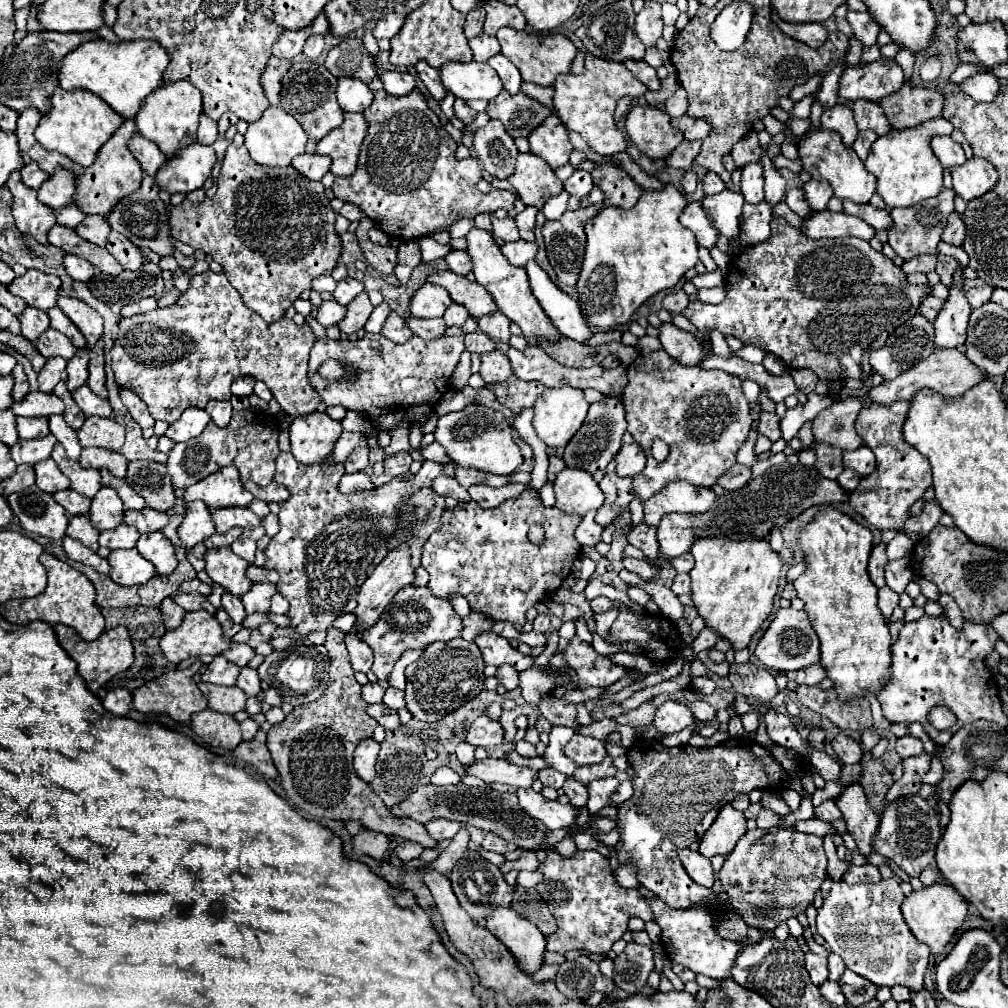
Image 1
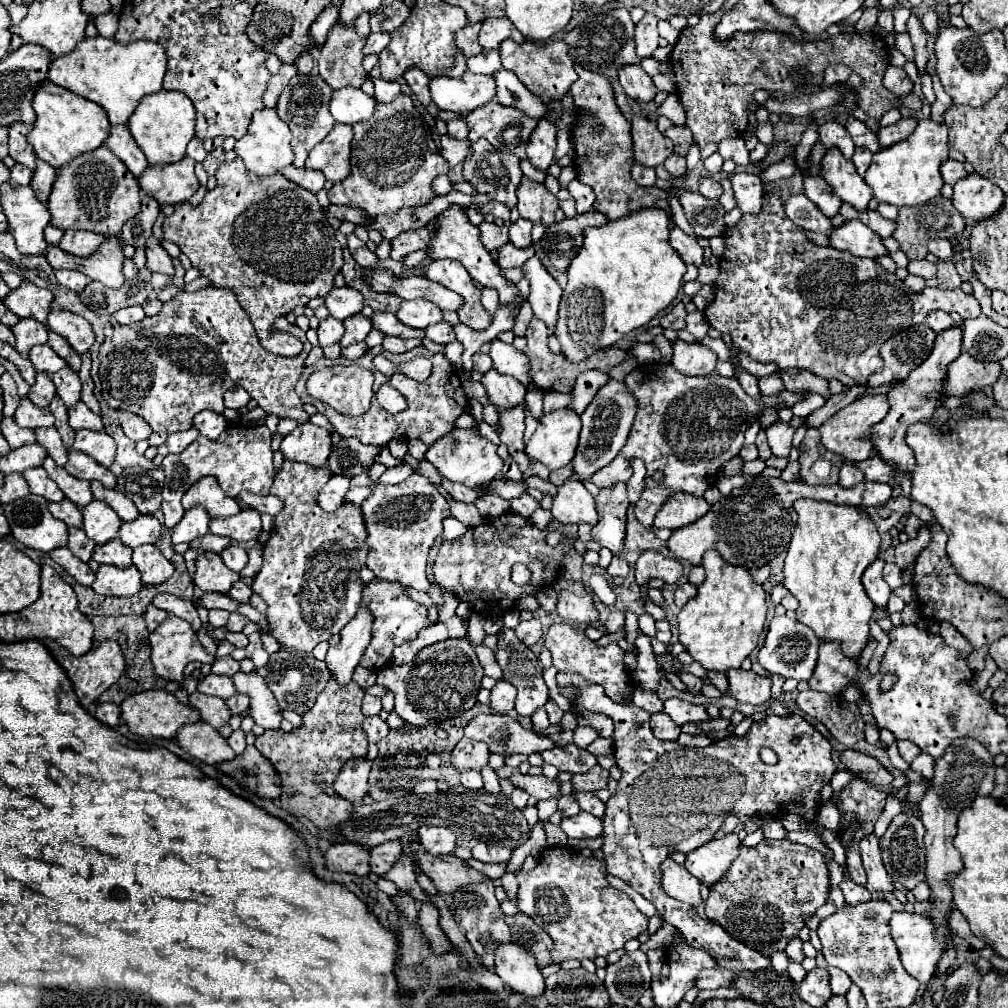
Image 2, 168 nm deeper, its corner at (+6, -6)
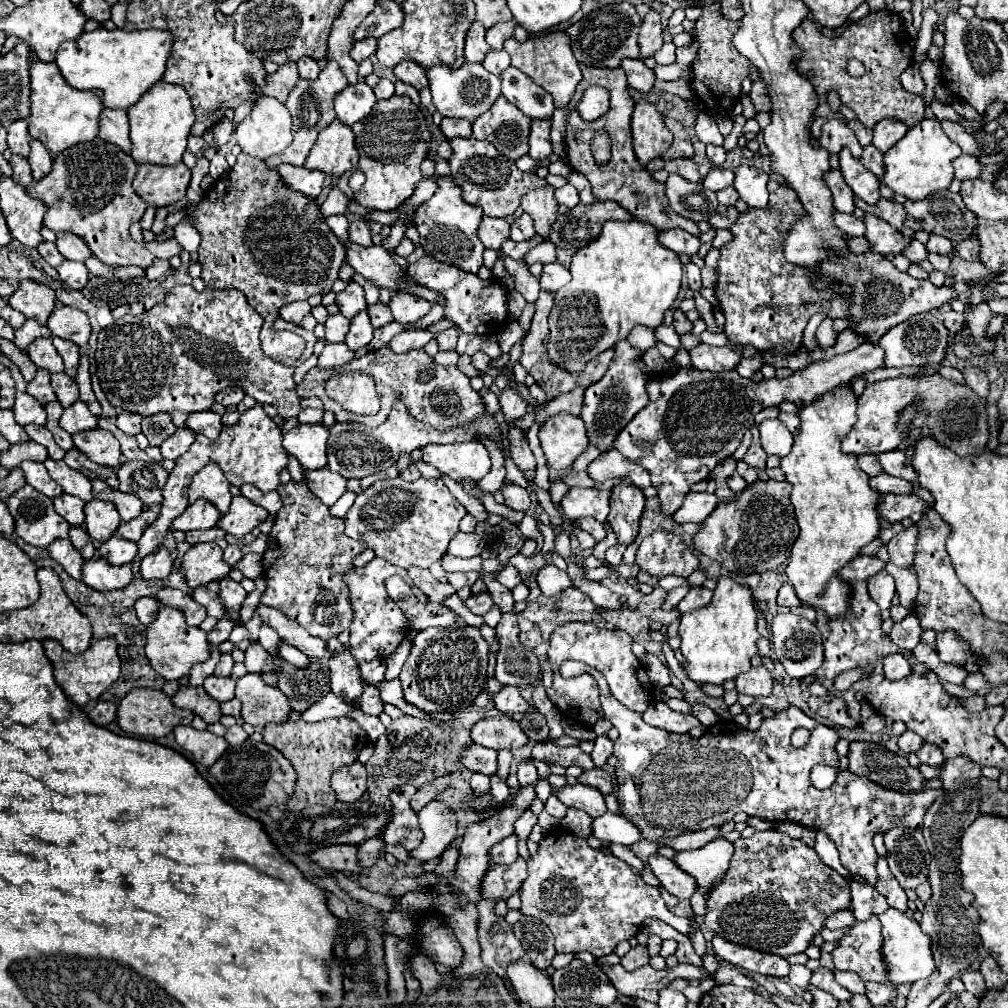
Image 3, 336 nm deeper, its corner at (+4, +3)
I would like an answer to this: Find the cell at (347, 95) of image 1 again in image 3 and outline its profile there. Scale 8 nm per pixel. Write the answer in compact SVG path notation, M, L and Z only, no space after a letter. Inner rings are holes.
M360 80L356 86L346 86L346 90L342 90L336 96L338 120L344 122L346 126L352 126L362 118L366 118L372 112L374 104L376 104L376 96L364 80Z

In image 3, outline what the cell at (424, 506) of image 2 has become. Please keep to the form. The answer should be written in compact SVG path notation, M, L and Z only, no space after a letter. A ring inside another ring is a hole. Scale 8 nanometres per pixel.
M398 476L392 480L378 480L356 496L352 508L344 516L344 534L364 542L378 558L394 566L430 568L446 554L448 542L456 536L464 514L464 506L450 494L440 478L406 482Z

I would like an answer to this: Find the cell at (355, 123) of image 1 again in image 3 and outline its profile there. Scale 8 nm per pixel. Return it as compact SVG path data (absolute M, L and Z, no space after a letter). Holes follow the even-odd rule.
M332 122L320 134L316 144L312 146L304 168L308 170L322 170L324 174L340 178L344 172L354 170L358 162L358 150L354 142L352 128L344 126L342 122Z

